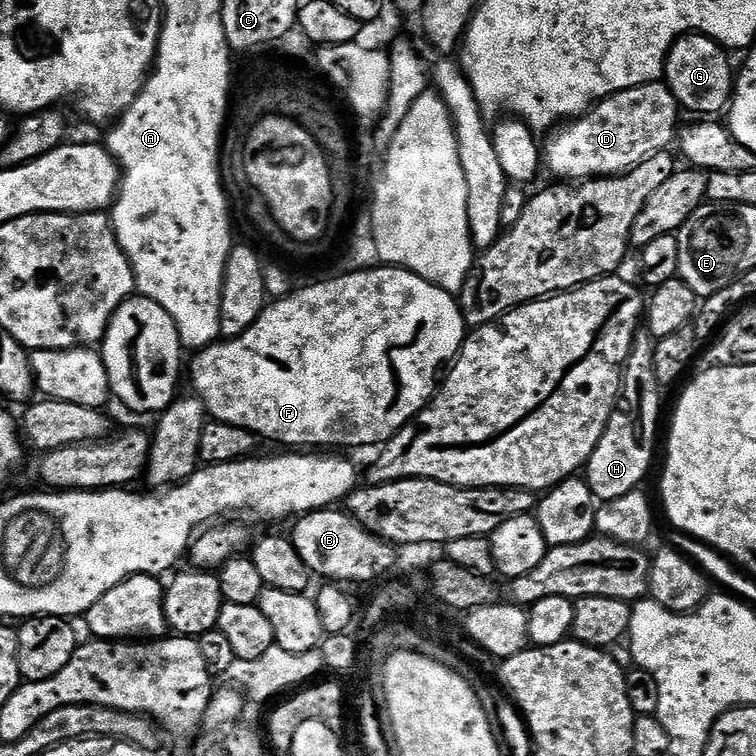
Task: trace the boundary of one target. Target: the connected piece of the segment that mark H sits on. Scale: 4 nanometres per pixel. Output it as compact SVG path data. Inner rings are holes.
M647 330L637 331L622 369L616 409L586 465L586 479L597 501L622 498L622 494L637 491L652 468L652 455L656 452L656 399L662 395L658 374L654 374L655 349L652 335Z

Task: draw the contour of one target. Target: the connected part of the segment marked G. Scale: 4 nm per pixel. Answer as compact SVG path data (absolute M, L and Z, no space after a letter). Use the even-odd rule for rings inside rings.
M689 34L680 37L674 47L670 50L668 61L664 67L664 80L668 85L668 89L674 94L676 103L681 109L692 112L720 112L723 113L727 109L731 98L732 89L734 87L734 64L728 61L729 53L721 48L715 40L711 40L708 36L699 34Z

